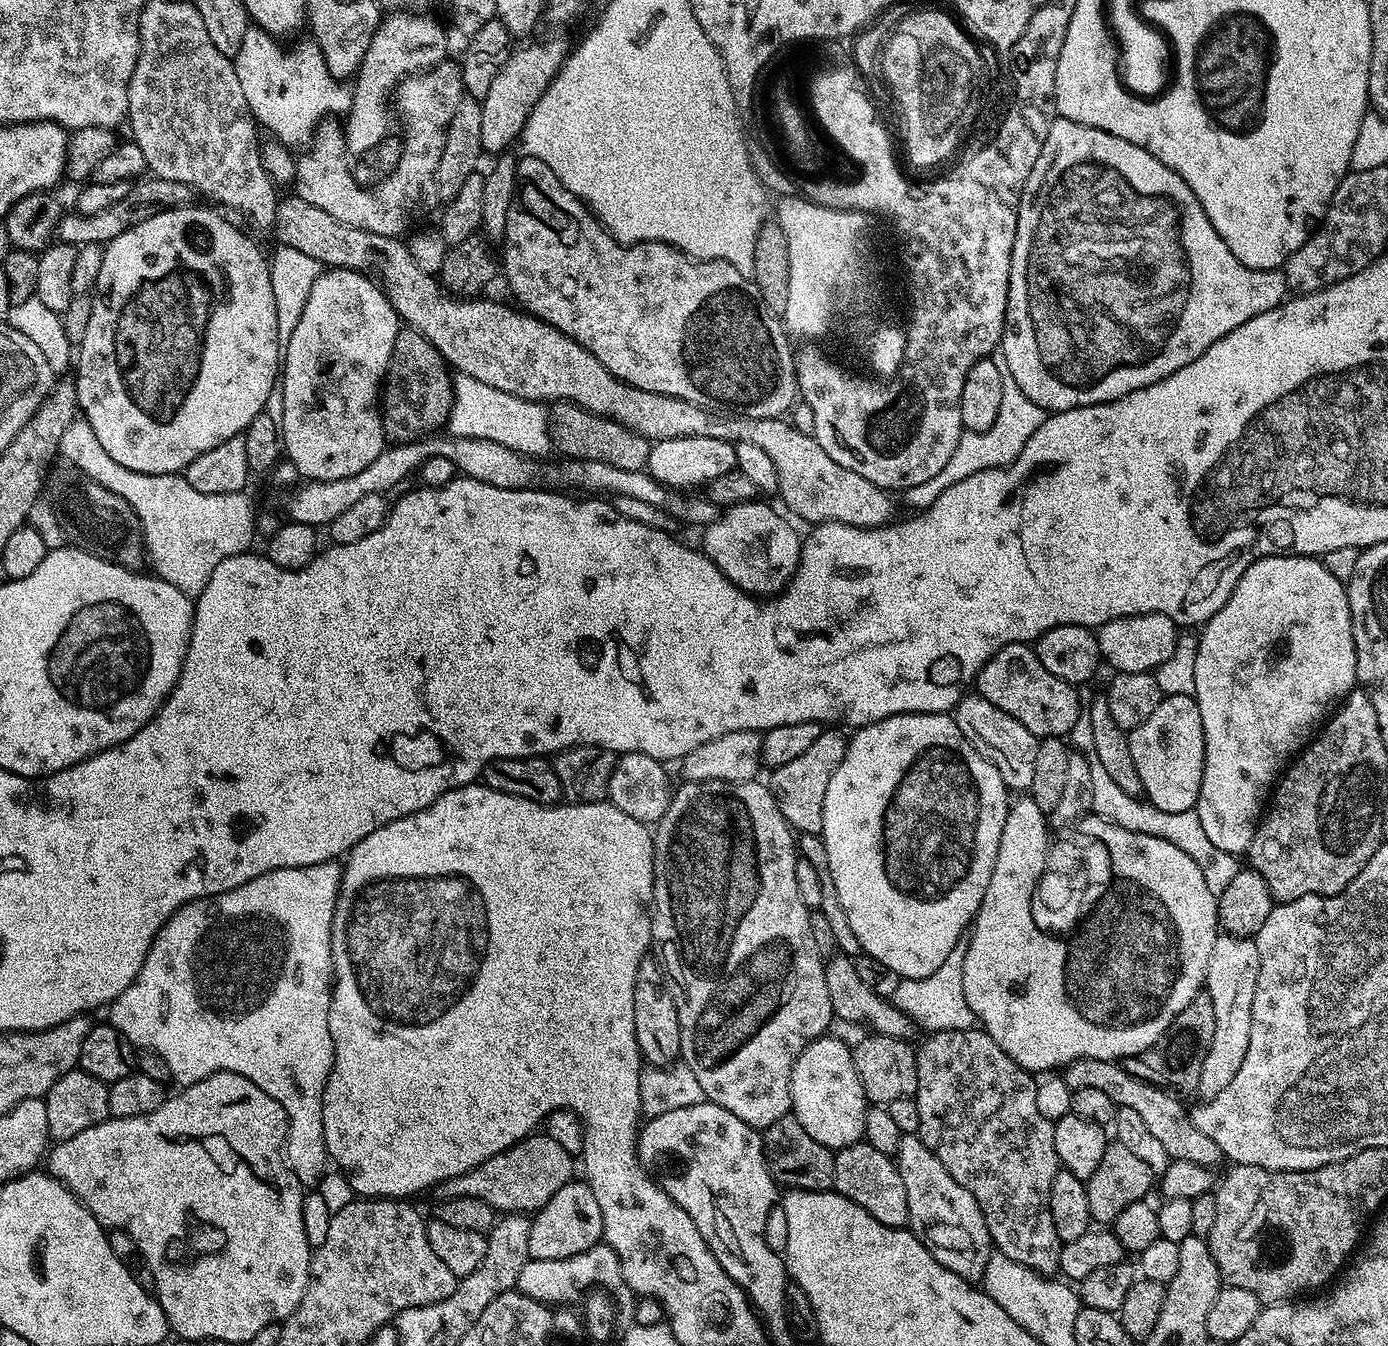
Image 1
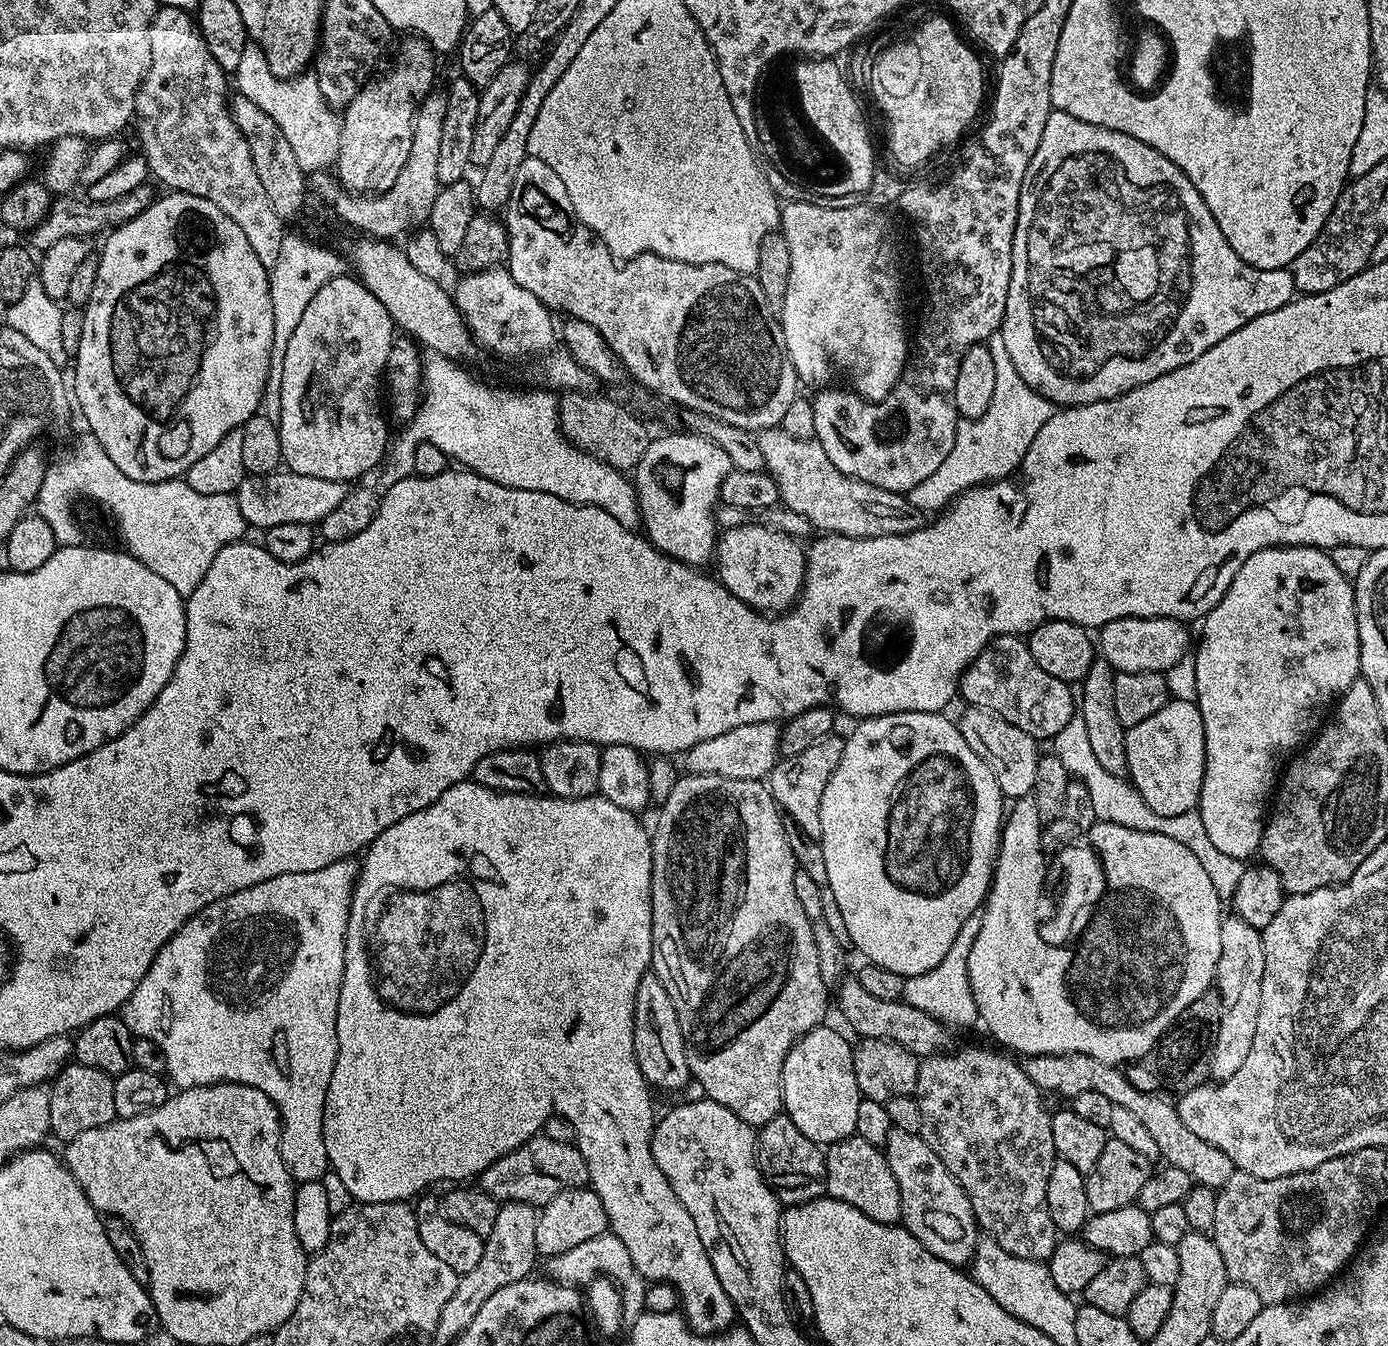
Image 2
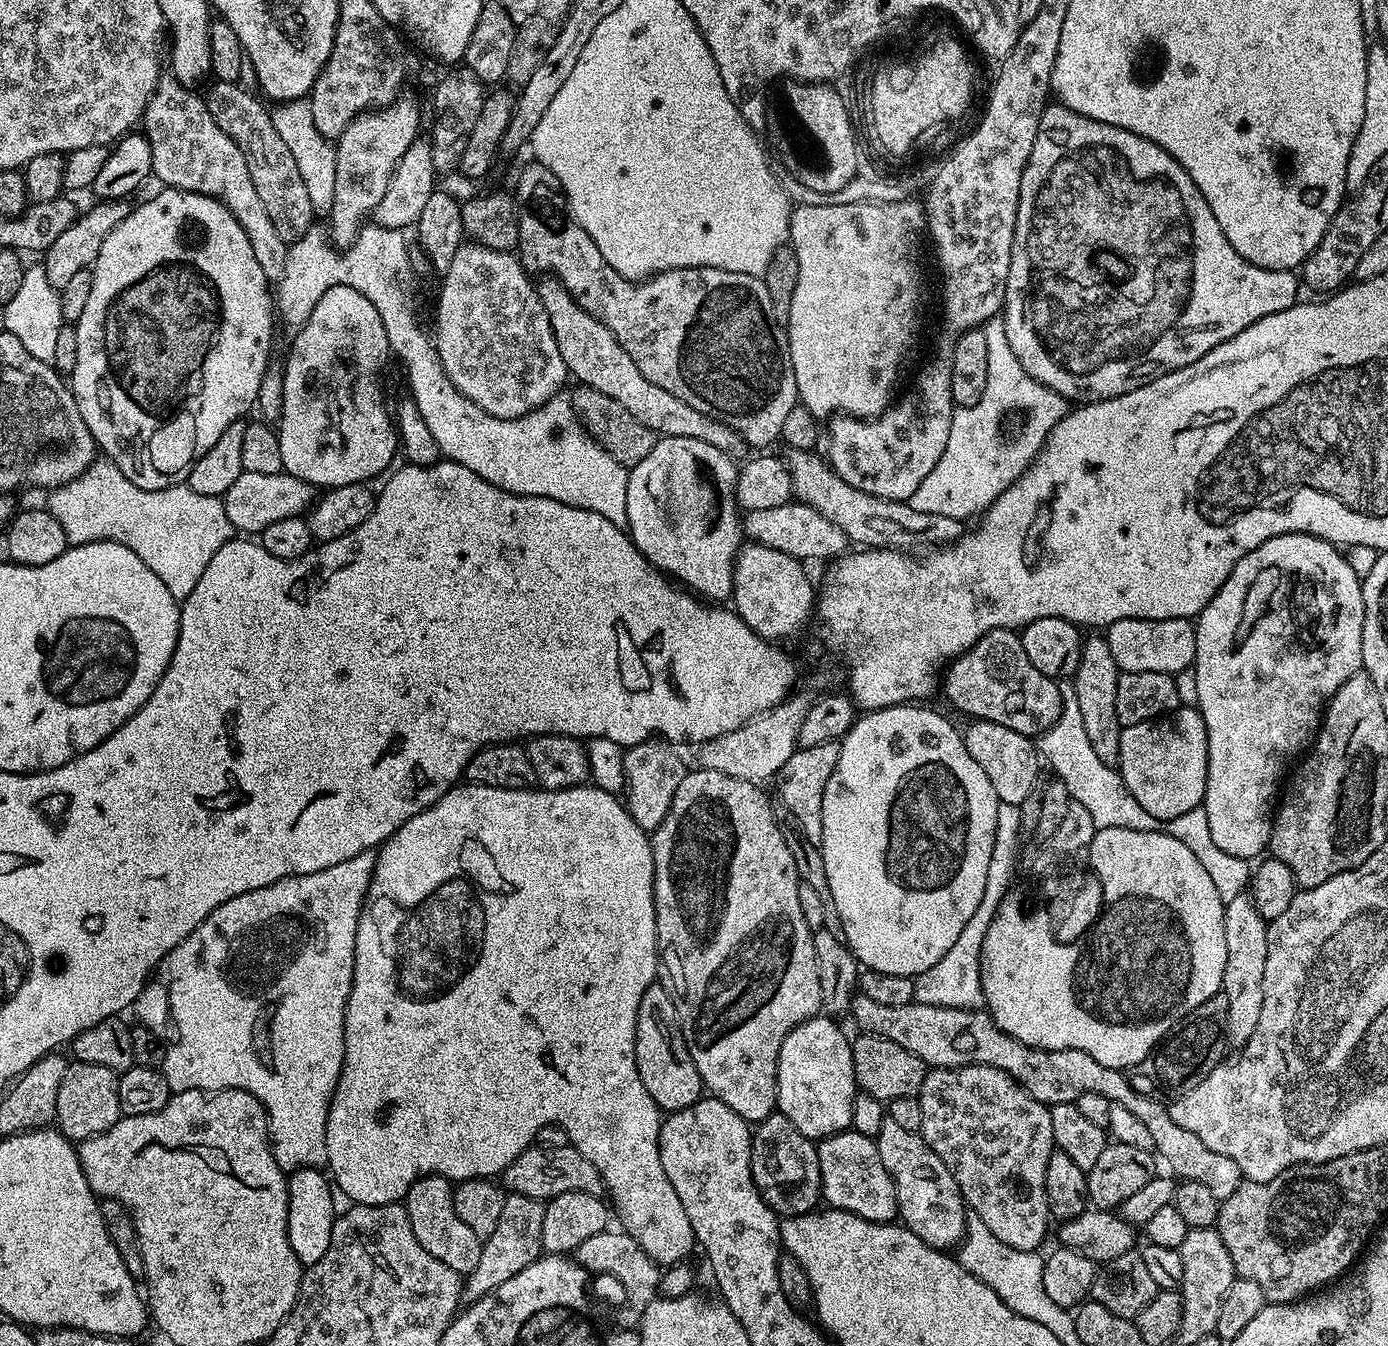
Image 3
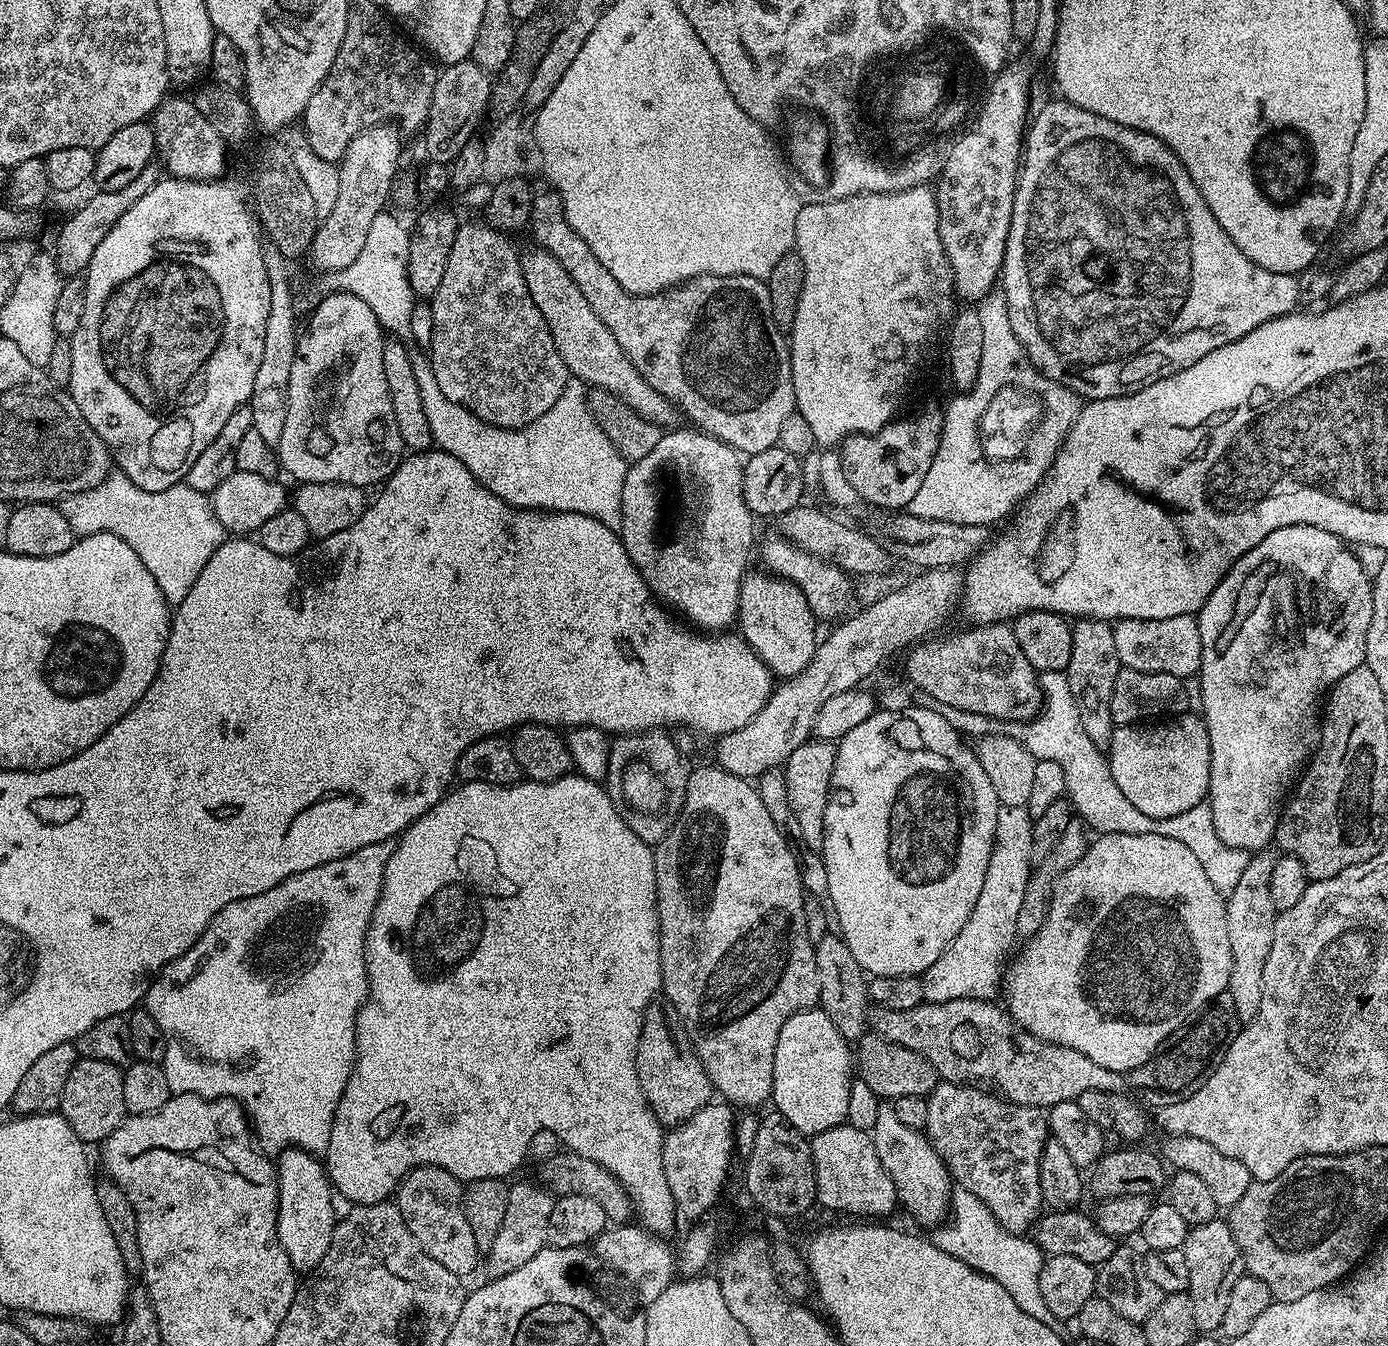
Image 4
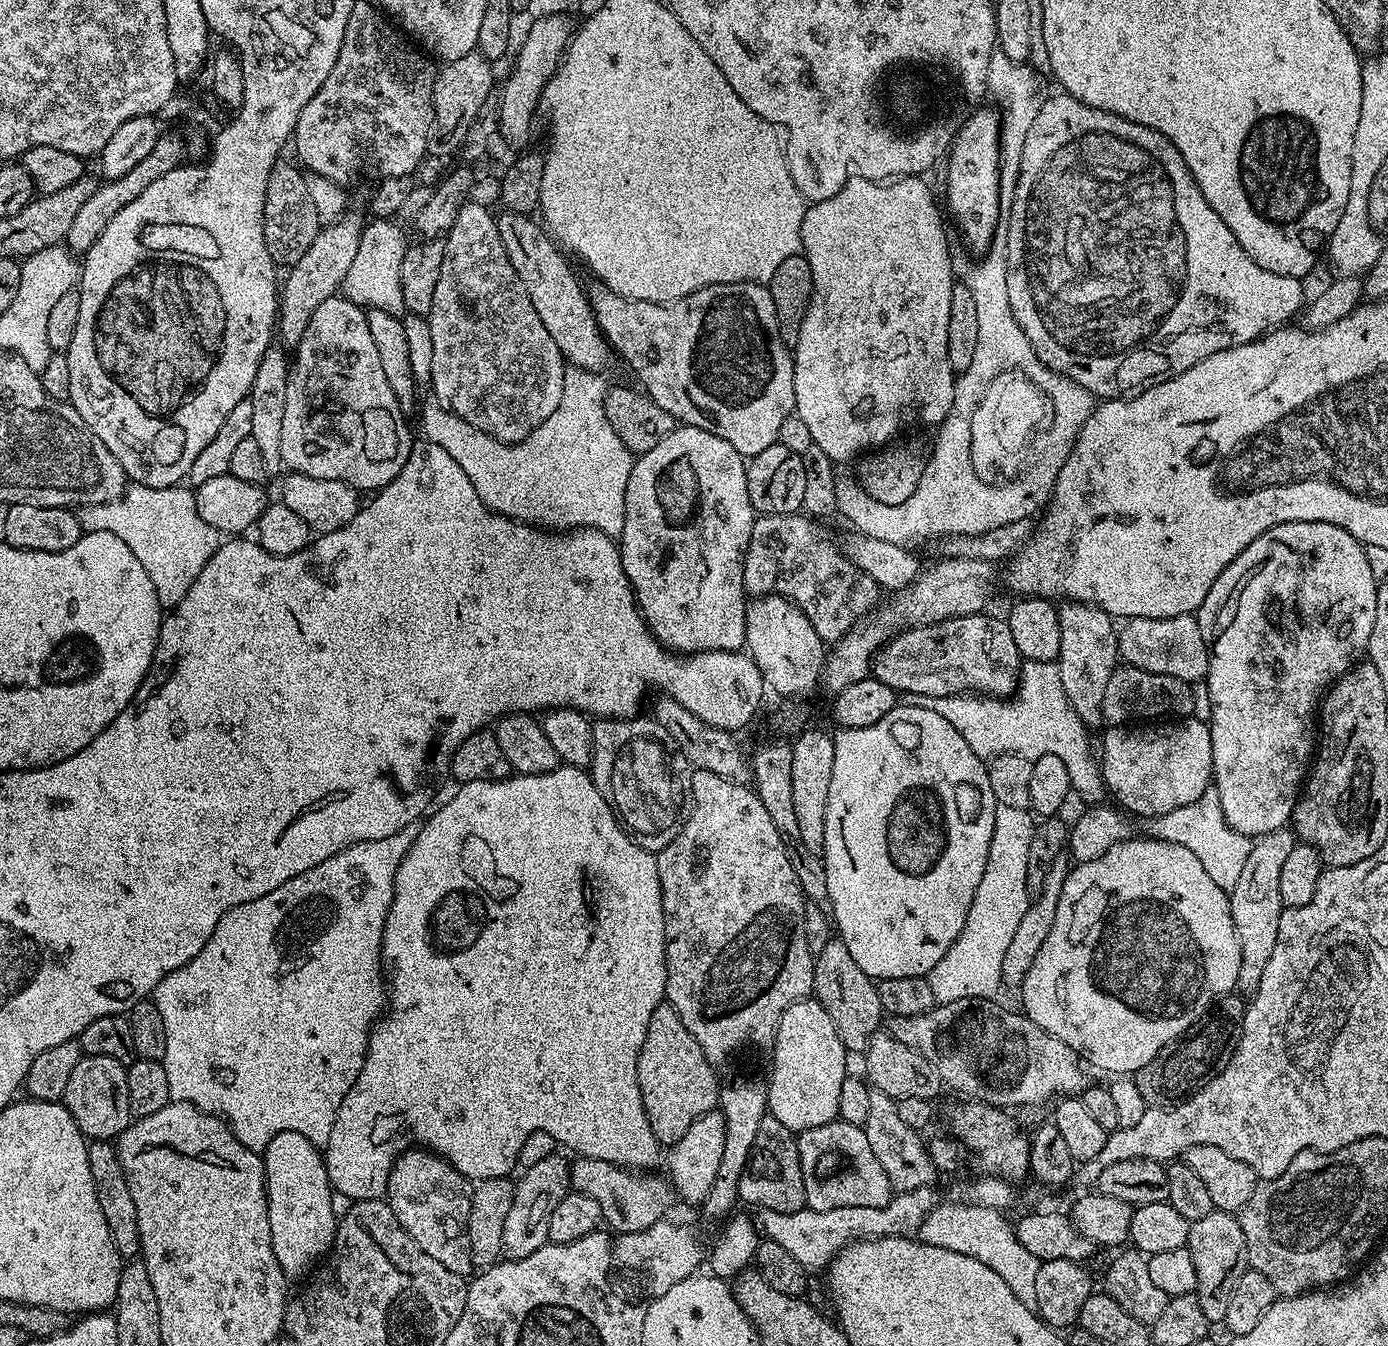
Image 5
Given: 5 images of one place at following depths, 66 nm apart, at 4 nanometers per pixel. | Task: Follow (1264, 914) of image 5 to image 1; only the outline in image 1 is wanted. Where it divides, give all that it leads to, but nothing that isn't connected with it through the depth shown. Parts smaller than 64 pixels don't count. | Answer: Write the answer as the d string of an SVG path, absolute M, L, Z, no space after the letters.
M1217 935L1204 983L1210 1002L1214 1002L1214 1042L1210 1042L1210 1054L1206 1054L1206 1062L1202 1062L1202 1078L1198 1078L1196 1087L1201 1101L1222 1094L1246 1058L1246 1050L1250 1046L1250 1010L1254 1010L1254 986L1258 986L1258 946L1255 939Z

